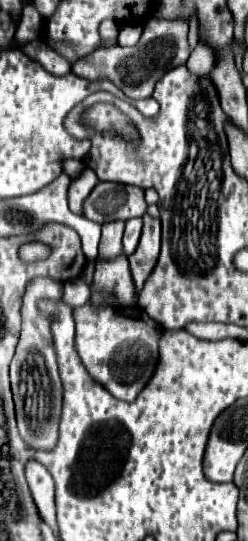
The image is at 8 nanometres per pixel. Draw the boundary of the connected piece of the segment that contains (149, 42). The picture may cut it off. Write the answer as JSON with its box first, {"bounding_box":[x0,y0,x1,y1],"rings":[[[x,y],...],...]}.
{"bounding_box":[73,16,191,98],"rings":[[[151,16],[143,28],[143,36],[137,42],[137,46],[133,46],[133,48],[121,48],[121,46],[99,48],[99,50],[95,50],[95,54],[89,54],[83,62],[75,62],[73,72],[91,82],[97,82],[99,78],[109,78],[129,98],[147,98],[147,96],[151,96],[155,82],[167,70],[187,62],[187,58],[191,54],[191,46],[187,42],[187,32],[189,32],[189,22],[181,16],[173,18],[173,20]]]}

